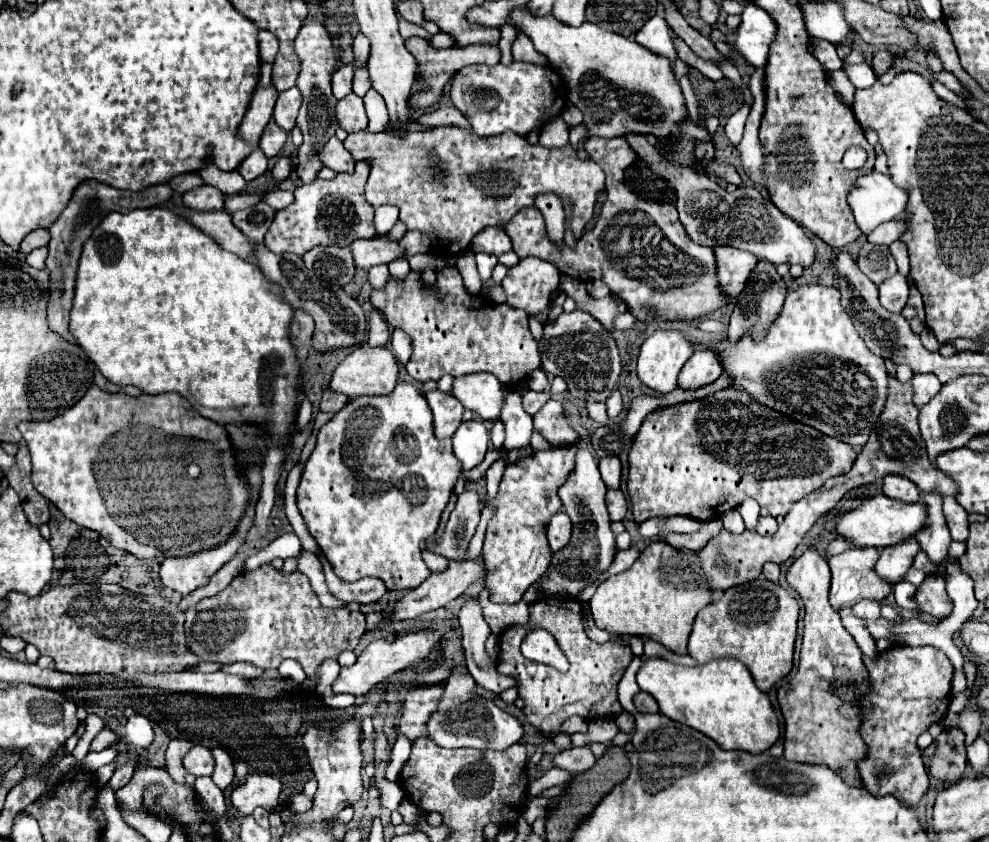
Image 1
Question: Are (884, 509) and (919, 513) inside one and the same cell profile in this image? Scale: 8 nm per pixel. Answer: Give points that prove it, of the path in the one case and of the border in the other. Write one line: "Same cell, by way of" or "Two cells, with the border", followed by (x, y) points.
Same cell, by way of (901, 518)

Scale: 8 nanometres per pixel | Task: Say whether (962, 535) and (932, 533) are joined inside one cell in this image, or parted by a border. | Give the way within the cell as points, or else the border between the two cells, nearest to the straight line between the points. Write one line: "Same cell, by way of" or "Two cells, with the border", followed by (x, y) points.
Two cells, with the border (943, 498), (943, 512), (945, 515), (945, 520), (951, 538), (953, 540)

